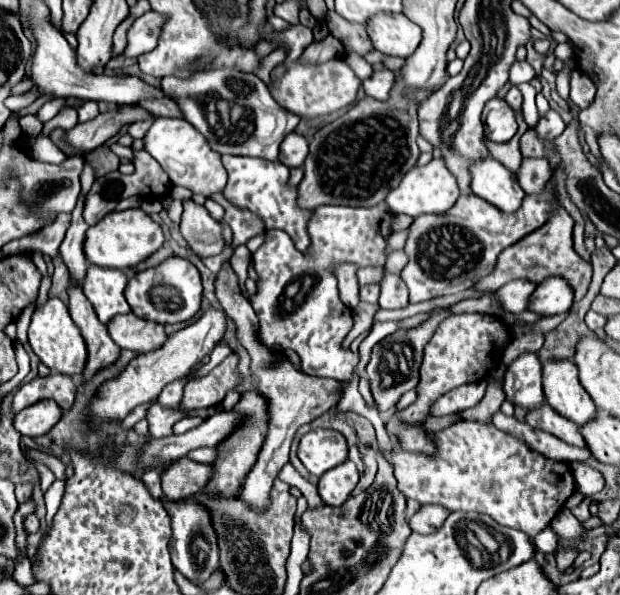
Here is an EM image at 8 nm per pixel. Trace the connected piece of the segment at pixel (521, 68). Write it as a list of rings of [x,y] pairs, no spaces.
[[[522,61],[522,63],[514,63],[514,65],[512,65],[512,75],[510,75],[512,85],[532,81],[534,77],[536,77],[536,73],[534,73],[534,69],[532,69],[526,61]]]

